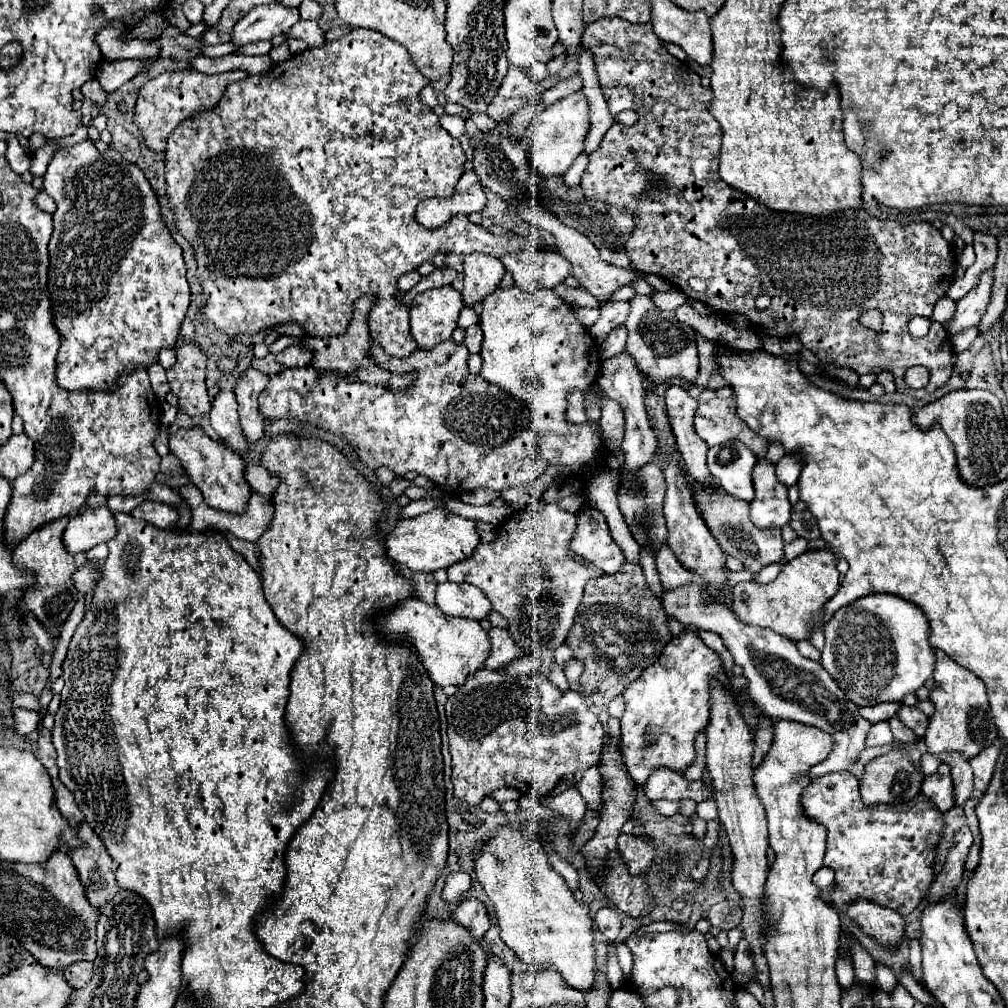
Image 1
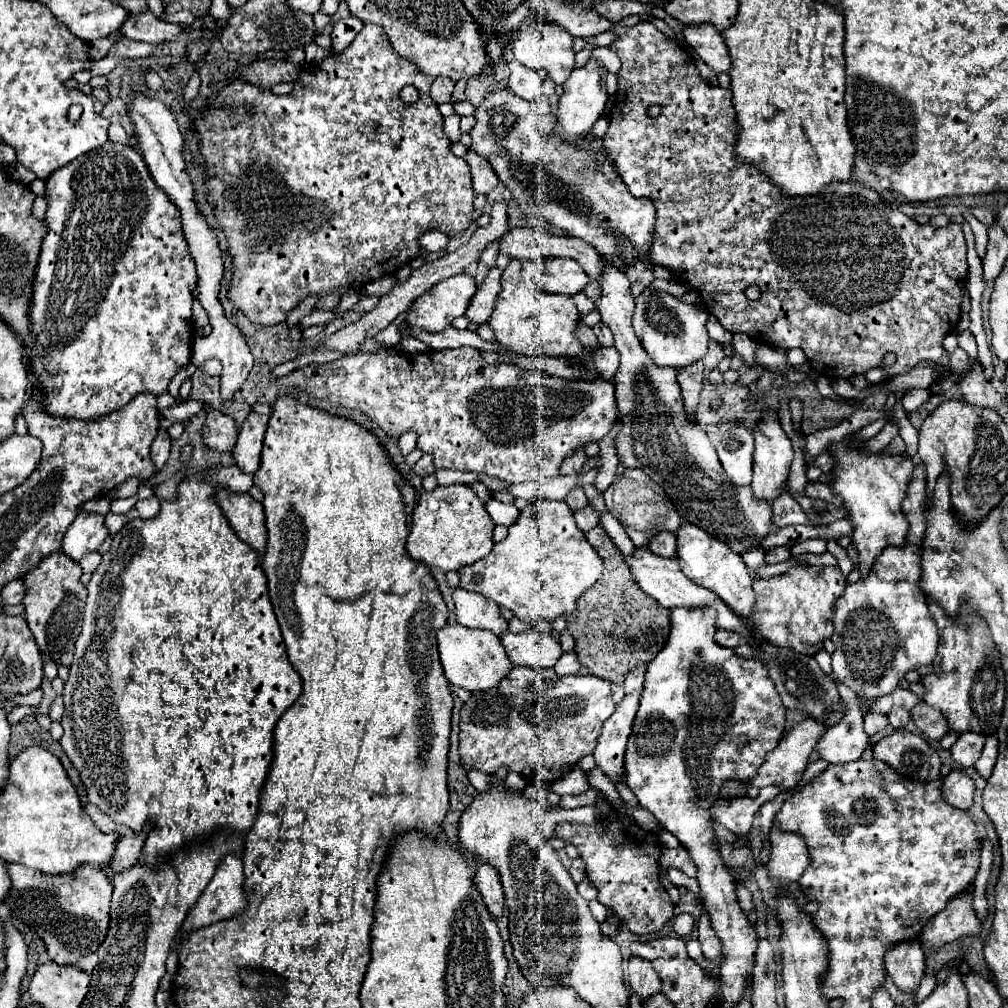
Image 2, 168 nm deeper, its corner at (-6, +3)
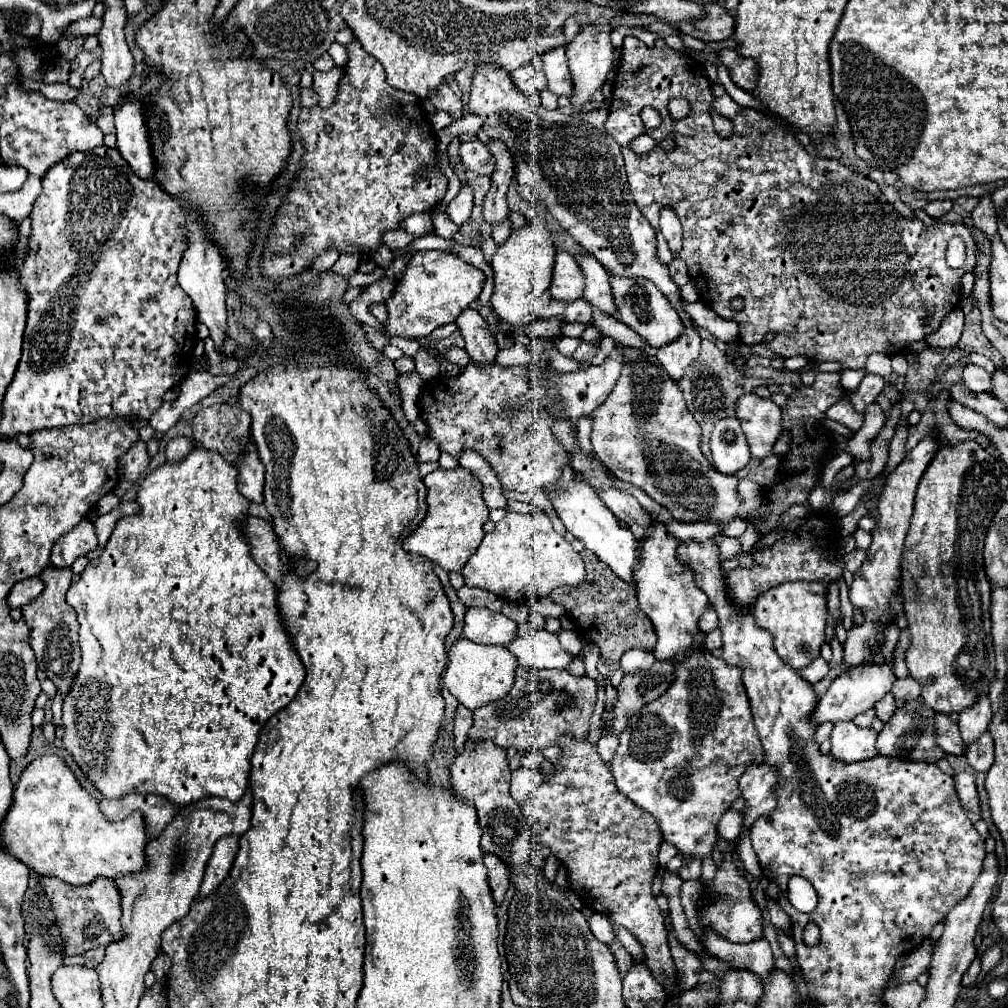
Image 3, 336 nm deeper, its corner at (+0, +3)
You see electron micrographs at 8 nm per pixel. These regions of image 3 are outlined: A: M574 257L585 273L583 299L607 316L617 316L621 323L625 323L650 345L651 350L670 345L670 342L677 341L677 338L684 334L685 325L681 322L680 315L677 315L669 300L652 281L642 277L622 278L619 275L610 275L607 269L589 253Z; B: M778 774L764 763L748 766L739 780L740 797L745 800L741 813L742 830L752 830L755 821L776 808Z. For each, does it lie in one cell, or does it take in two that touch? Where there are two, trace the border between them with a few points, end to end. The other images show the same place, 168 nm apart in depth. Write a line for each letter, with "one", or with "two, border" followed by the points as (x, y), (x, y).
A: two, border (610, 275), (609, 285), (617, 315)
B: one

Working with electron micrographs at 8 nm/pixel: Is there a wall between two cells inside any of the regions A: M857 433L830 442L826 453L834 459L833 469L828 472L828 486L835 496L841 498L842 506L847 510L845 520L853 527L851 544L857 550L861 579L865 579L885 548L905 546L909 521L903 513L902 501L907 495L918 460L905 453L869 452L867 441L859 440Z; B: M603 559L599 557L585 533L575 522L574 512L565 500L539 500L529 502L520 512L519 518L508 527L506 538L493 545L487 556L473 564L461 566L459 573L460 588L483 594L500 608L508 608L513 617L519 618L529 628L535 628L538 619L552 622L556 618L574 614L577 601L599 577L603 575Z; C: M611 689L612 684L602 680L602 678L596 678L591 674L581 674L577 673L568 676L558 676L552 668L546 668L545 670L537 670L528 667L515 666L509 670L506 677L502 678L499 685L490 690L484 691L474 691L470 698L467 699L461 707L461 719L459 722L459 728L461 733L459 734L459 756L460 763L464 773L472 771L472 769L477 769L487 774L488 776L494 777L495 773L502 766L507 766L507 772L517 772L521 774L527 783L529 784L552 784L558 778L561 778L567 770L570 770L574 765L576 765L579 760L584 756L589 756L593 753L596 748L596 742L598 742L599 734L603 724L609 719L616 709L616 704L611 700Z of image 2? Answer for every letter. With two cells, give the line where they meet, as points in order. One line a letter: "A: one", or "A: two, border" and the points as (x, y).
A: one
B: one
C: one

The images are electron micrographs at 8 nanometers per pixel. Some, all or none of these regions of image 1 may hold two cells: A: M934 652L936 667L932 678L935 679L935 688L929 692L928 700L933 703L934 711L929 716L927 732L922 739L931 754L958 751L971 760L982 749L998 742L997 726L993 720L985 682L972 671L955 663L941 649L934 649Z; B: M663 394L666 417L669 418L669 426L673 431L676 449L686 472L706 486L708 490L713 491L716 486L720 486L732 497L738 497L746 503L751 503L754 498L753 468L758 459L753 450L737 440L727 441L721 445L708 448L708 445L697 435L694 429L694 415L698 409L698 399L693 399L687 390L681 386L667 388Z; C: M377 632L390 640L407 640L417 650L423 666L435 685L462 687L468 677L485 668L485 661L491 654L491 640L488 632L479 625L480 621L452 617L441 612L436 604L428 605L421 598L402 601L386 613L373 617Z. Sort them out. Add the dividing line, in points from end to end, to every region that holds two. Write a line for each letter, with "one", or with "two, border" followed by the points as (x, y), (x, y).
A: one
B: two, border (708, 448), (705, 457), (706, 464), (709, 474), (716, 485)
C: one

